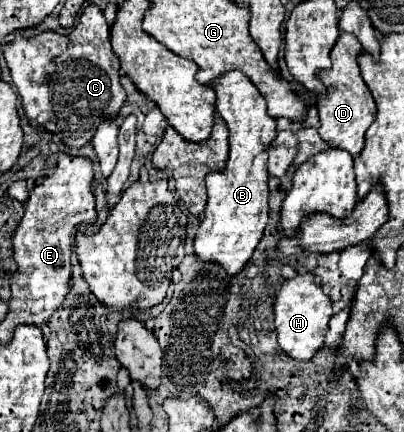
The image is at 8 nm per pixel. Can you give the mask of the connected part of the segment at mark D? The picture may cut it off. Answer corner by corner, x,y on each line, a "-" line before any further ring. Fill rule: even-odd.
342,33
330,53
332,69
318,71
320,81
326,85
326,95
320,97
318,105
316,105
320,123
322,123
318,133
328,145
332,145
336,149
344,149
352,157
358,157
358,153
364,145
366,129
372,125
372,121
376,117
374,97
360,75
360,67
358,67
360,53
362,53
362,45
358,43
358,39
352,33

